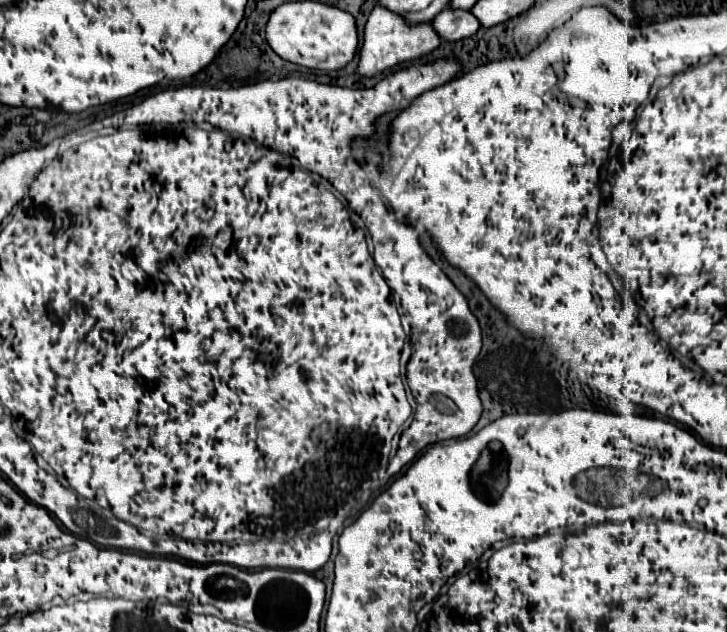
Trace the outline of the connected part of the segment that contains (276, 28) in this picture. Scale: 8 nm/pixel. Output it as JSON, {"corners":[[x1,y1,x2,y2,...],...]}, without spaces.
{"corners":[[293,1,279,5,269,15,265,33,269,47,281,59,319,71,335,71,345,67,353,59,359,45,355,17,319,1]]}

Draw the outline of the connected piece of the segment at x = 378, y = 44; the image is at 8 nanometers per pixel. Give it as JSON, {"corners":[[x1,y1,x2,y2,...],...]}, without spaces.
{"corners":[[375,7,373,13,369,15,367,23,365,23,365,31,363,31,363,45,359,51,359,65,357,65,357,75,361,77,375,77,387,69,393,69,401,63,407,61,415,61,419,57,429,55,431,51,435,51,439,47,439,37,433,31,431,23,421,23,415,27,409,27,403,17,383,9,383,7]]}

